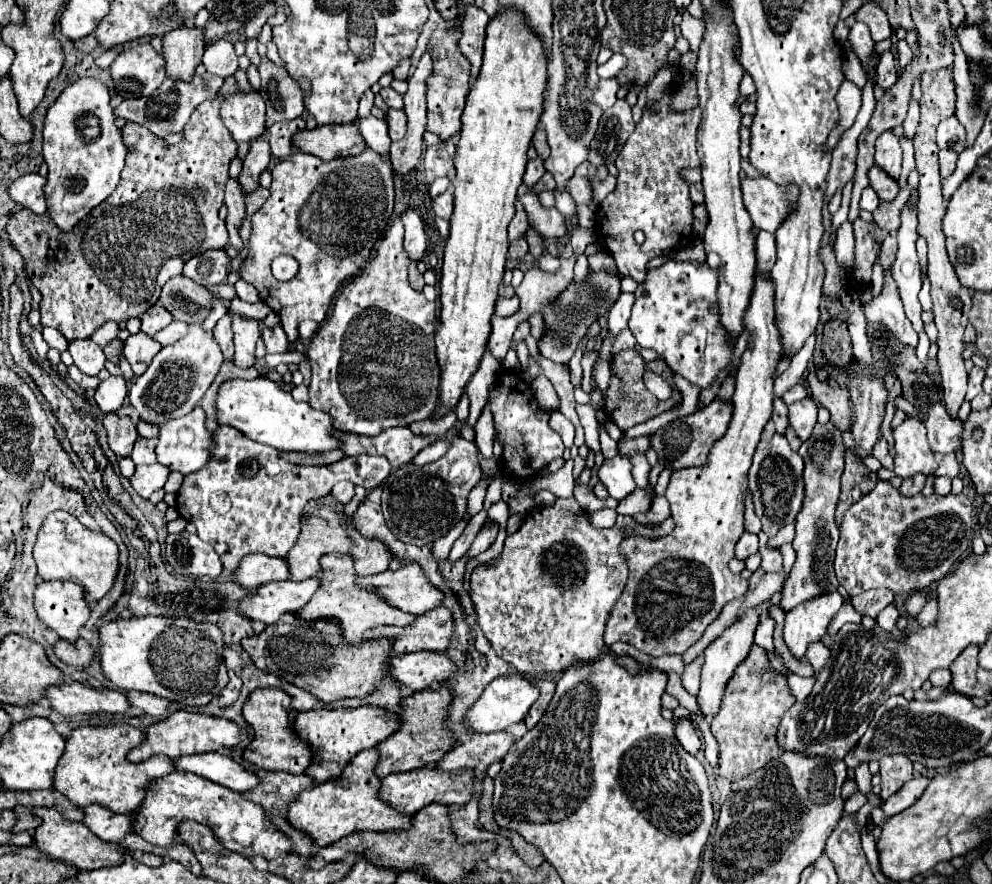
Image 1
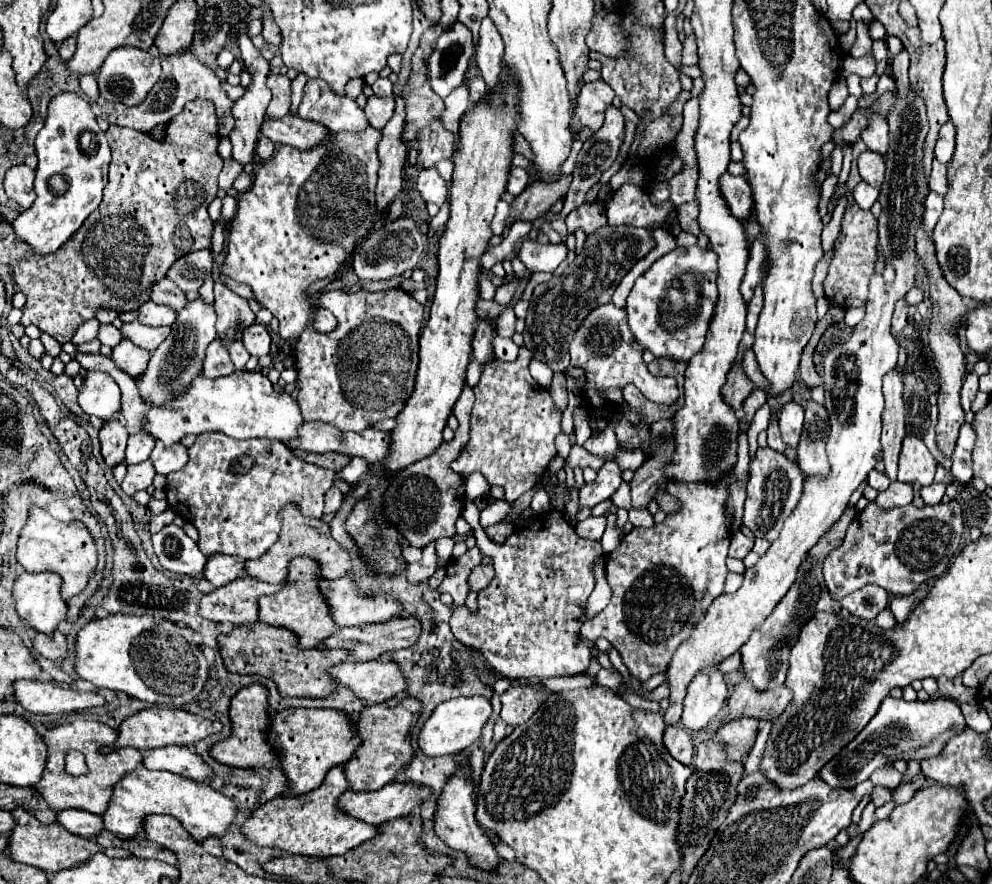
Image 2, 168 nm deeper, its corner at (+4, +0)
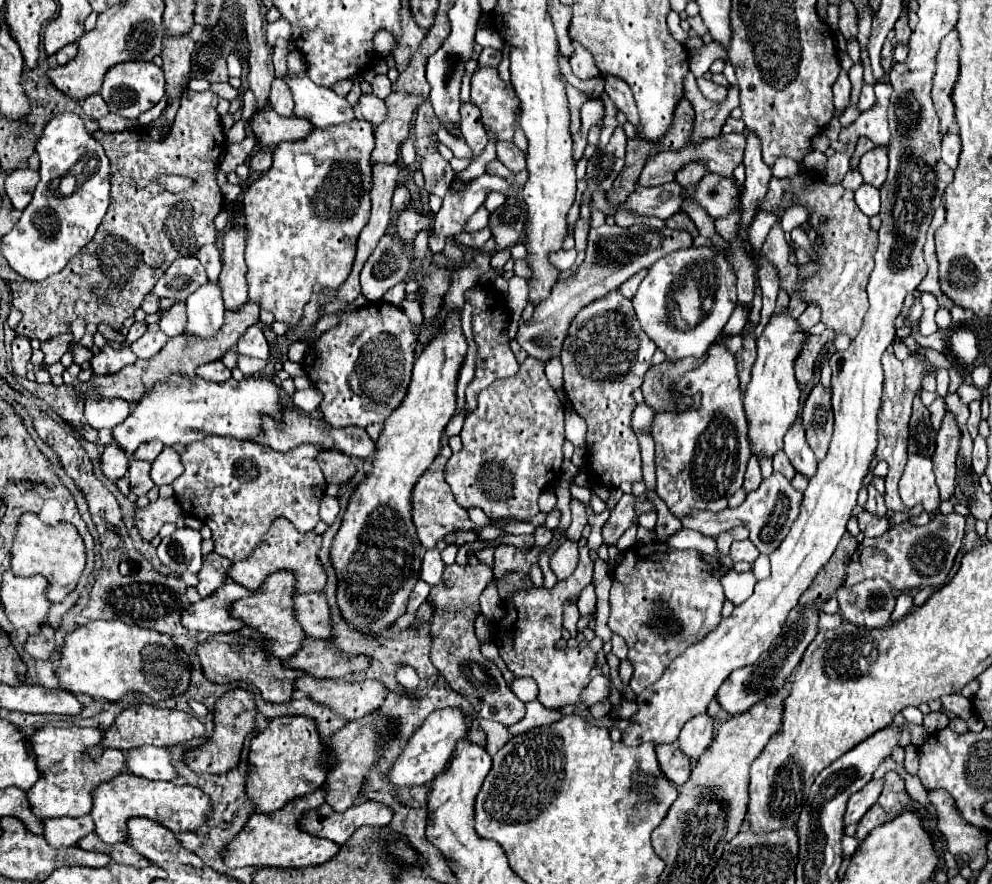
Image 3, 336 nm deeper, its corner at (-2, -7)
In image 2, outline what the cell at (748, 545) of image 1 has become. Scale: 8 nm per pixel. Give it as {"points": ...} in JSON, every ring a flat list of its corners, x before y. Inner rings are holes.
{"points":[[735,532,735,534,731,536,729,556,731,556,731,558,739,558,739,560,743,560,743,558,751,552,751,548,753,548,753,540,747,538,743,532]]}

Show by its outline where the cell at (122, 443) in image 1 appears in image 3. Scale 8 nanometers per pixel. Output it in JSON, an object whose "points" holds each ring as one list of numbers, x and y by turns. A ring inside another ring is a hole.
{"points":[[109,443,101,455,101,471,109,481,121,479,129,469,129,459,123,451,117,449,115,443]]}

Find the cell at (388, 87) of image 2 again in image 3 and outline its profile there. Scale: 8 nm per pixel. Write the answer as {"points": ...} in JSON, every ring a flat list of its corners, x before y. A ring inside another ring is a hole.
{"points":[[375,75,375,81,371,85,373,85,373,93,381,99,385,99,387,93,391,93,391,81,387,79,387,75]]}

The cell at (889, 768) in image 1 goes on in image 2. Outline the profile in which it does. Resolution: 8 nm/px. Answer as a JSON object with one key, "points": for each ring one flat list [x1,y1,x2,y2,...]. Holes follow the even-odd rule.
{"points":[[875,786,873,792,871,792,871,798,873,798,875,806,883,806,885,802,891,800,891,790,885,788,885,786]]}

